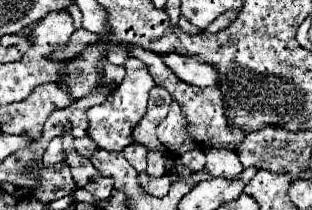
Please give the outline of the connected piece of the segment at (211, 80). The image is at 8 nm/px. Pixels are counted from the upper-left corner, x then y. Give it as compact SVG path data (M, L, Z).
M167 54L163 56L163 64L179 76L179 80L193 84L193 86L215 86L217 84L217 70L193 56L179 56Z

